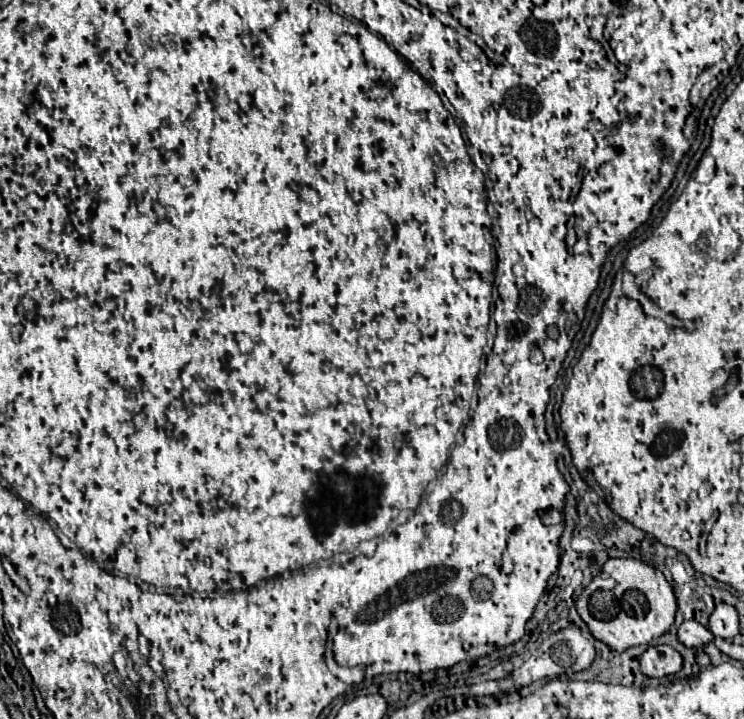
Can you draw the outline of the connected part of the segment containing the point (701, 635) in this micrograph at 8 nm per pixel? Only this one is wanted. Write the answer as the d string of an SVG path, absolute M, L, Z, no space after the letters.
M684 621L678 627L678 639L680 639L682 645L692 647L692 649L698 649L698 647L708 645L714 639L714 635L710 633L708 627L700 625L698 621Z

